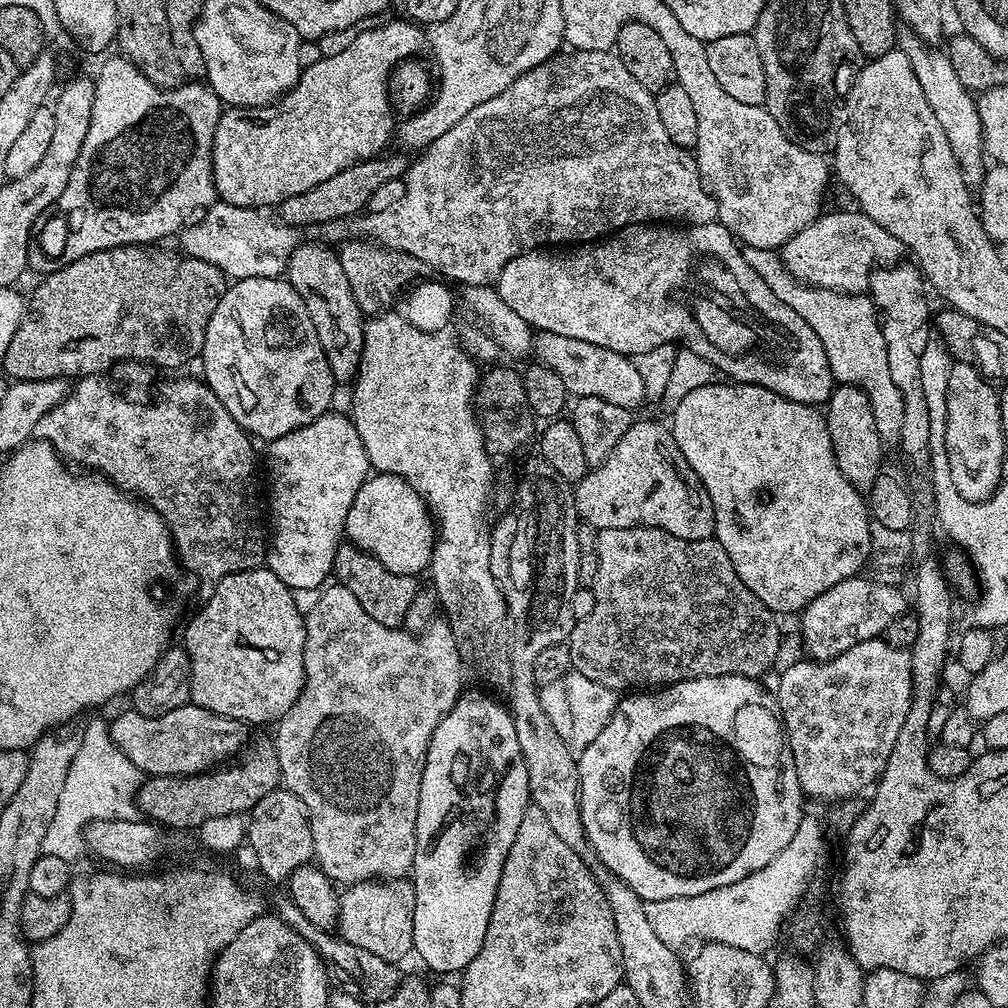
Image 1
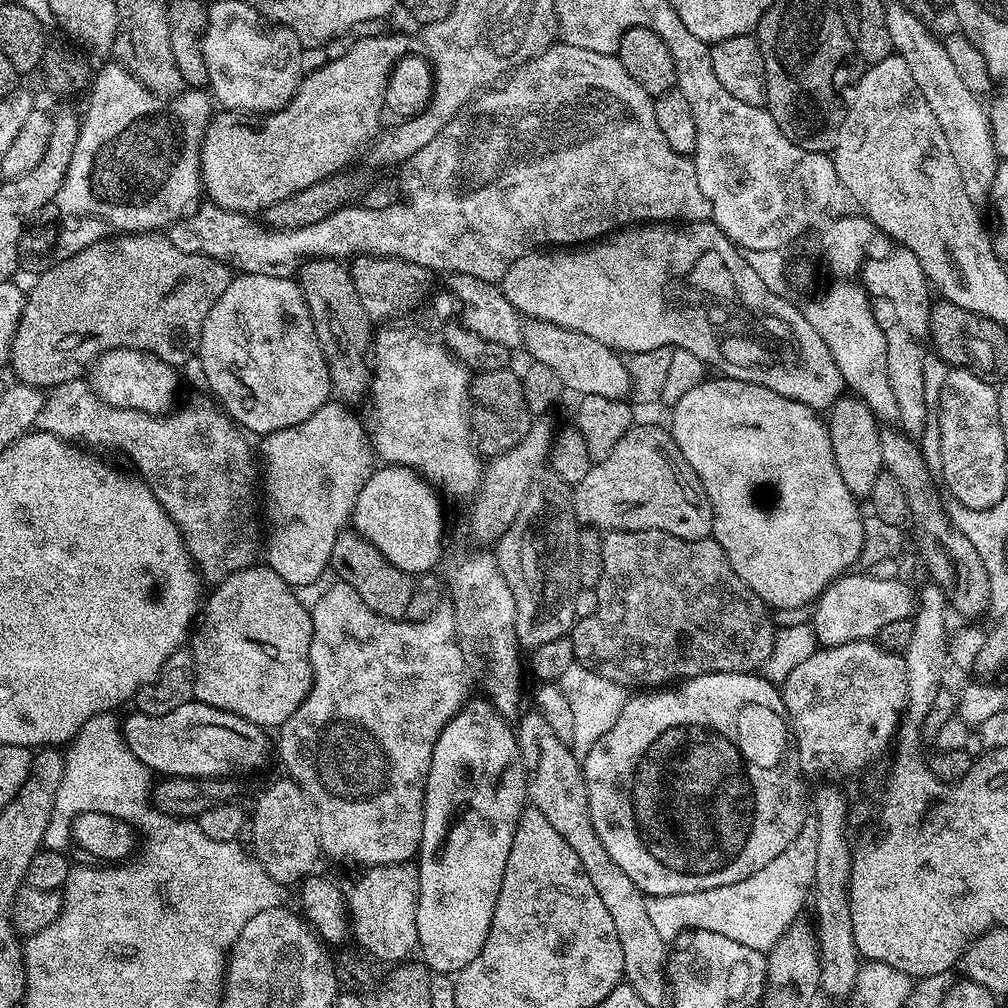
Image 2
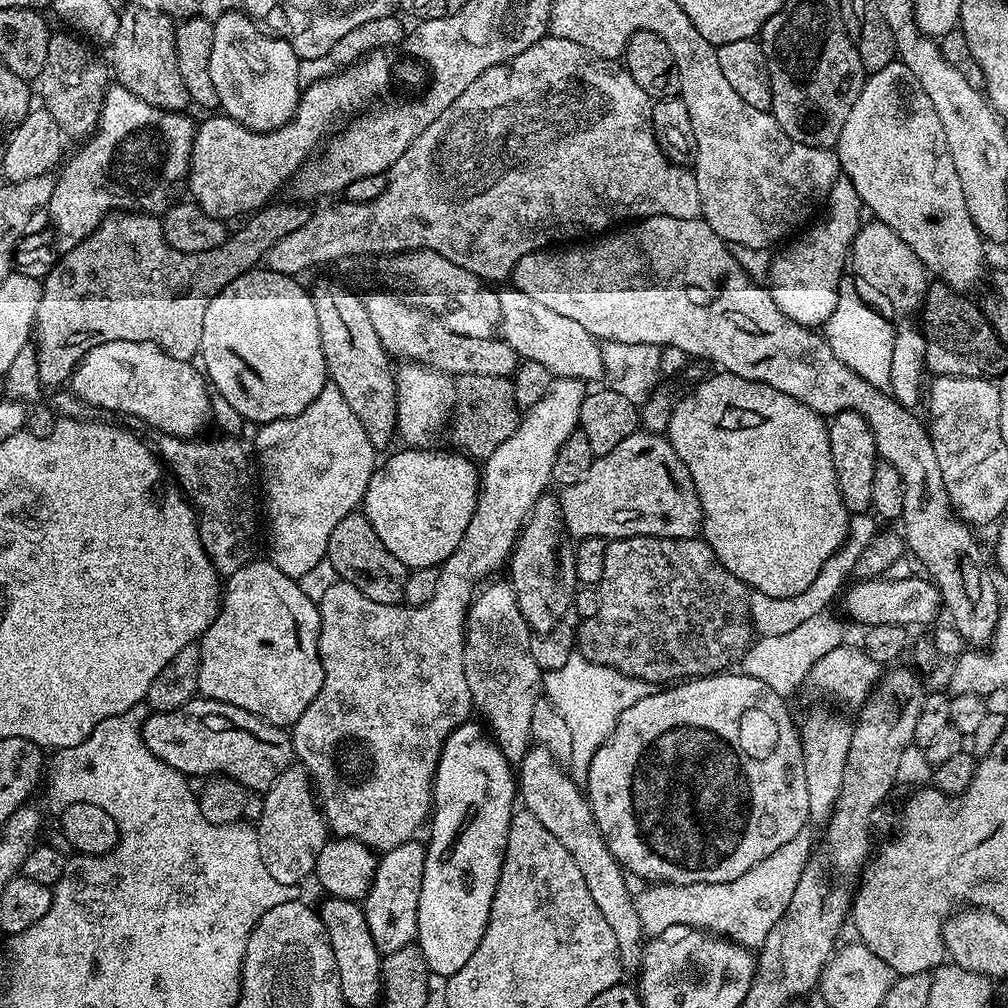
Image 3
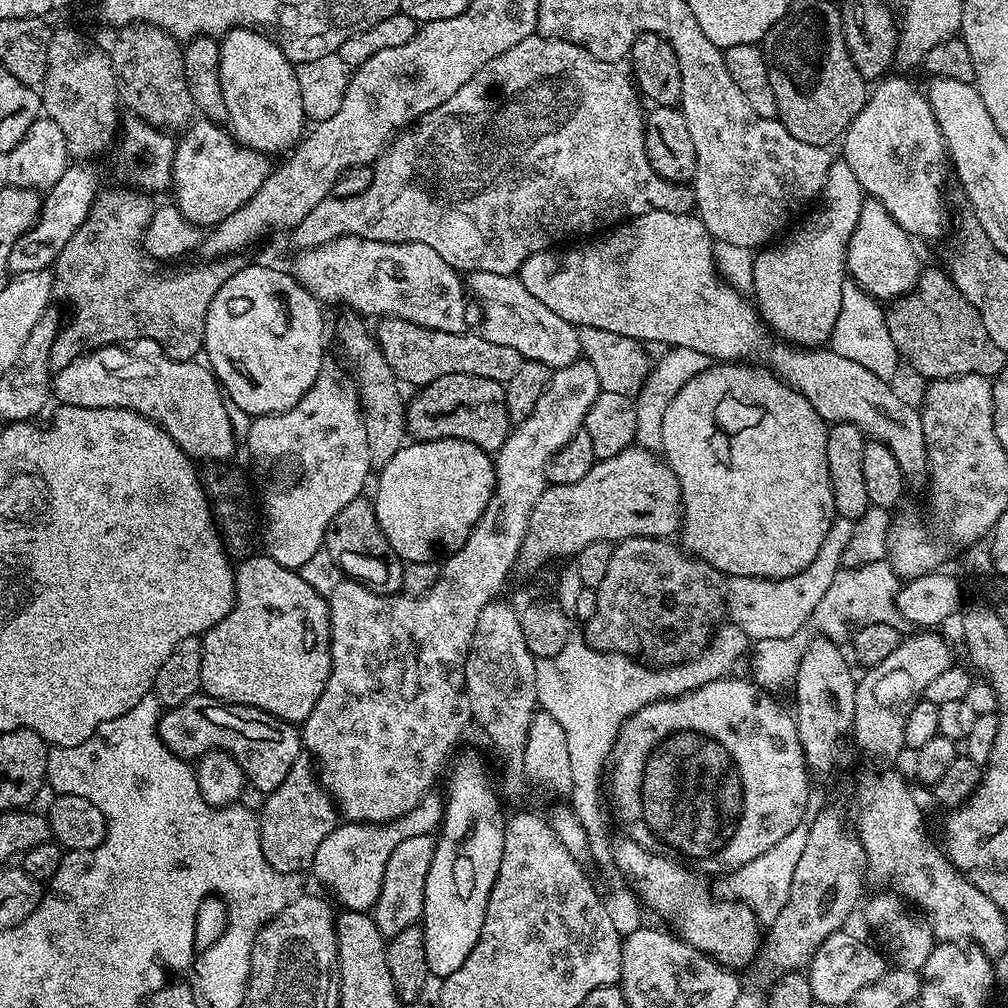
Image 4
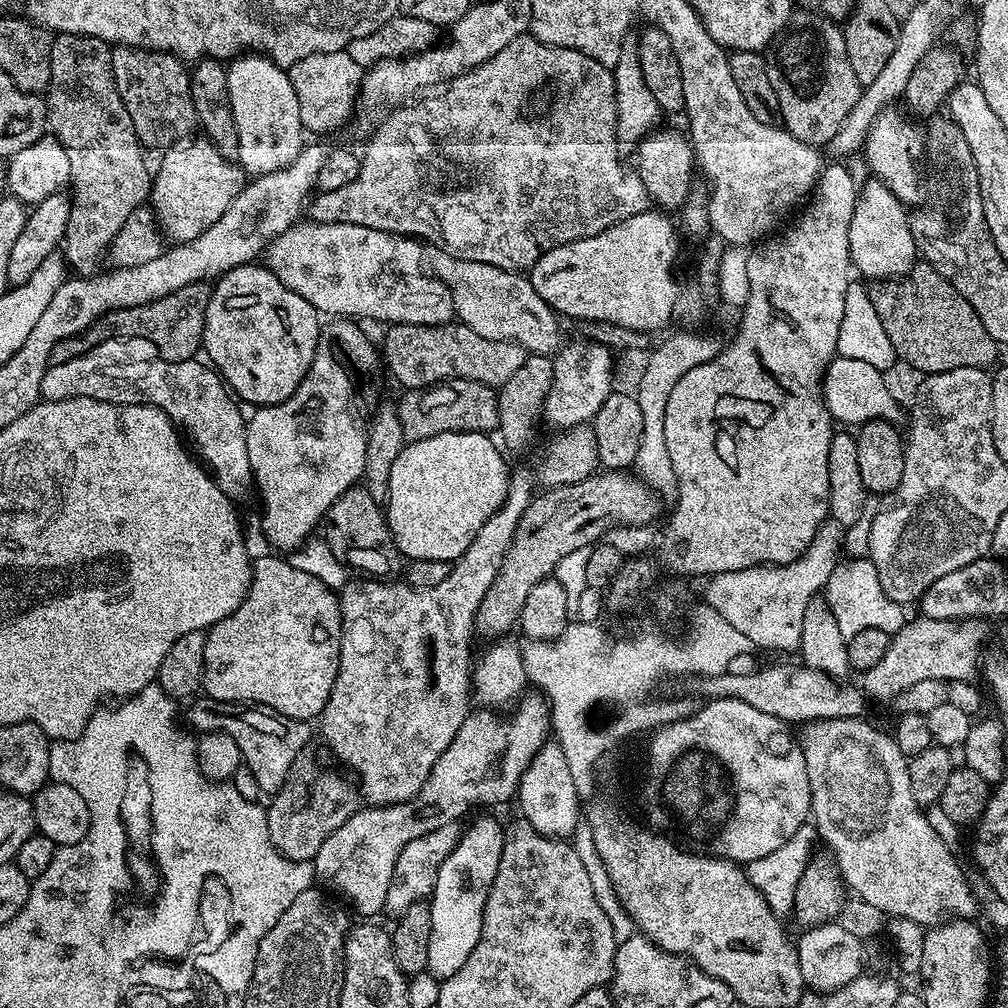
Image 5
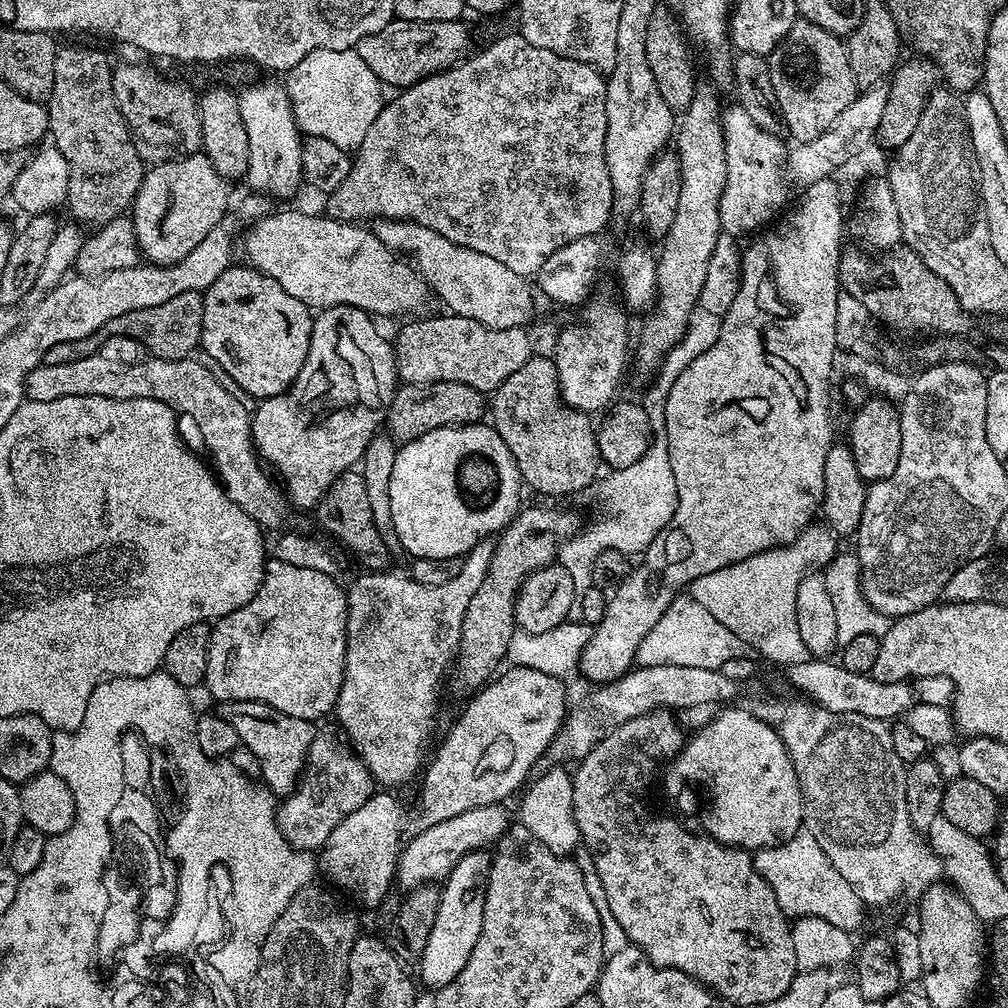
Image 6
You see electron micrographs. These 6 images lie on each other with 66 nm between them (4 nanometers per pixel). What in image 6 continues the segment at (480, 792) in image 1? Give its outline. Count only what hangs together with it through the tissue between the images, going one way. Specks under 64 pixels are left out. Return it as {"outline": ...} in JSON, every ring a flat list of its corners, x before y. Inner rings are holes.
{"outline":[[487,851,471,852,463,856,452,867,451,874,443,881,438,902,438,918,434,918,434,930,426,941,426,950,418,957,420,980,431,990,445,988,462,974,462,966,470,962,470,953,478,934,482,934,482,914,484,899,488,889,488,866,490,856]]}

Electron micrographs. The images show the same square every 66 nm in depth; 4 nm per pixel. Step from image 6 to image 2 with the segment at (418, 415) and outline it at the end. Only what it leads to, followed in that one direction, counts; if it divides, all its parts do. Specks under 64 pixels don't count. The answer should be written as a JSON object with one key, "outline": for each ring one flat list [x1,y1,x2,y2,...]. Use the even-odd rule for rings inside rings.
{"outline":[[508,368,493,372,477,372,468,385,470,397,470,428,474,433,474,448,481,457,499,456,510,450,530,430,534,422,533,409,528,408,523,396,521,377]]}

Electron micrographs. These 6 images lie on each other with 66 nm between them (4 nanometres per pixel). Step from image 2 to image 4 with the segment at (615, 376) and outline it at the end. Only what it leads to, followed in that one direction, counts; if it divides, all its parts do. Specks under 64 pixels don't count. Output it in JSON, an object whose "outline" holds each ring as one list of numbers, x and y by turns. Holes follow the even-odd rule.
{"outline":[[469,272,466,276,466,288,473,297,480,299,480,308,484,311,484,328,482,335,498,346,510,346,518,350,525,361,544,363,551,370,565,368,581,359,577,325,558,318,554,310,542,306,526,286,522,286,519,275,486,274]]}

